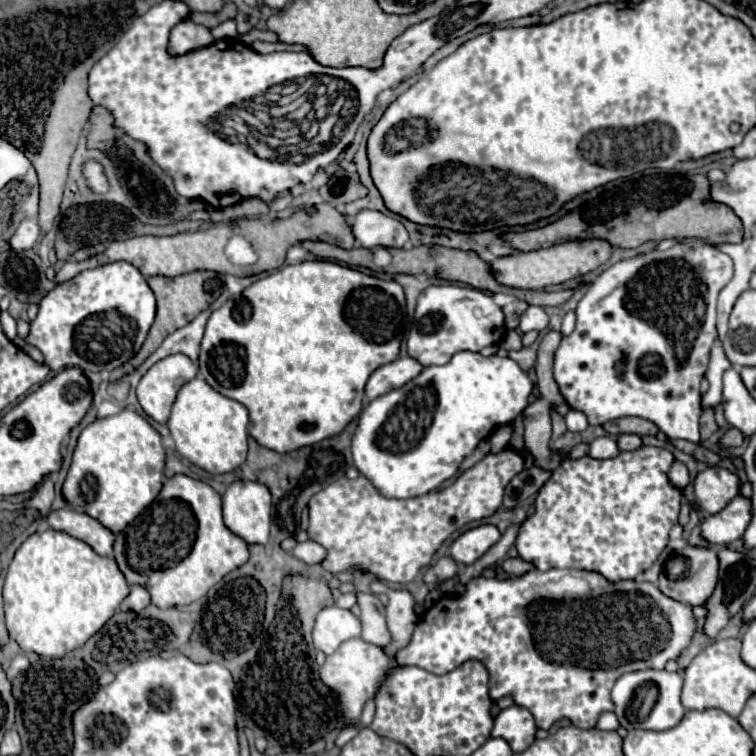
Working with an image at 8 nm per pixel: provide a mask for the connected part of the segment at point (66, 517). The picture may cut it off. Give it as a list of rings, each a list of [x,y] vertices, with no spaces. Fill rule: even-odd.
[[[70,507],[58,509],[58,511],[50,511],[50,515],[46,517],[50,529],[56,531],[64,531],[84,543],[88,543],[98,555],[112,555],[112,545],[114,545],[114,535],[104,529],[96,519],[88,517],[86,513],[78,513]]]

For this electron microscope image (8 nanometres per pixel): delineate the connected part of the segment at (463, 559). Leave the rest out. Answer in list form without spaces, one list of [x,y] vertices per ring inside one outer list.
[[[480,525],[466,533],[462,533],[450,547],[450,555],[456,563],[472,565],[478,557],[482,557],[496,541],[500,539],[500,531],[494,525]]]

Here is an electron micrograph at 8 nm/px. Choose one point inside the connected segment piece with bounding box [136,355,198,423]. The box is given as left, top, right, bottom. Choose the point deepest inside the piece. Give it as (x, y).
(156, 392)

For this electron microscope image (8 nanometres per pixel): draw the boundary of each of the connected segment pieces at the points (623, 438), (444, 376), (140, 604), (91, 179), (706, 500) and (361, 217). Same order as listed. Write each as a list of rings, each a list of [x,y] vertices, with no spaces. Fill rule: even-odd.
[[[620,435],[618,447],[620,447],[620,451],[634,451],[634,449],[642,447],[642,439],[638,435]]]
[[[460,351],[446,365],[432,365],[408,381],[404,387],[394,389],[370,401],[358,421],[352,437],[352,459],[360,475],[364,475],[384,497],[410,499],[434,491],[442,481],[450,479],[464,457],[486,439],[496,425],[506,425],[516,419],[528,405],[534,385],[528,375],[510,357],[482,357],[480,353]]]
[[[134,585],[134,587],[130,587],[130,593],[128,593],[128,597],[122,601],[122,605],[120,605],[120,609],[122,611],[142,611],[146,605],[150,605],[150,595],[148,595],[148,591],[144,589],[144,587],[140,587],[140,585]]]
[[[88,161],[84,167],[84,175],[88,179],[88,185],[94,193],[106,193],[108,191],[108,181],[104,177],[102,167],[96,161]]]
[[[708,467],[694,479],[694,497],[708,515],[722,511],[738,491],[740,477],[724,467]]]
[[[360,211],[354,217],[352,231],[360,247],[372,249],[376,245],[404,249],[410,247],[410,237],[398,219],[392,219],[380,211]]]

